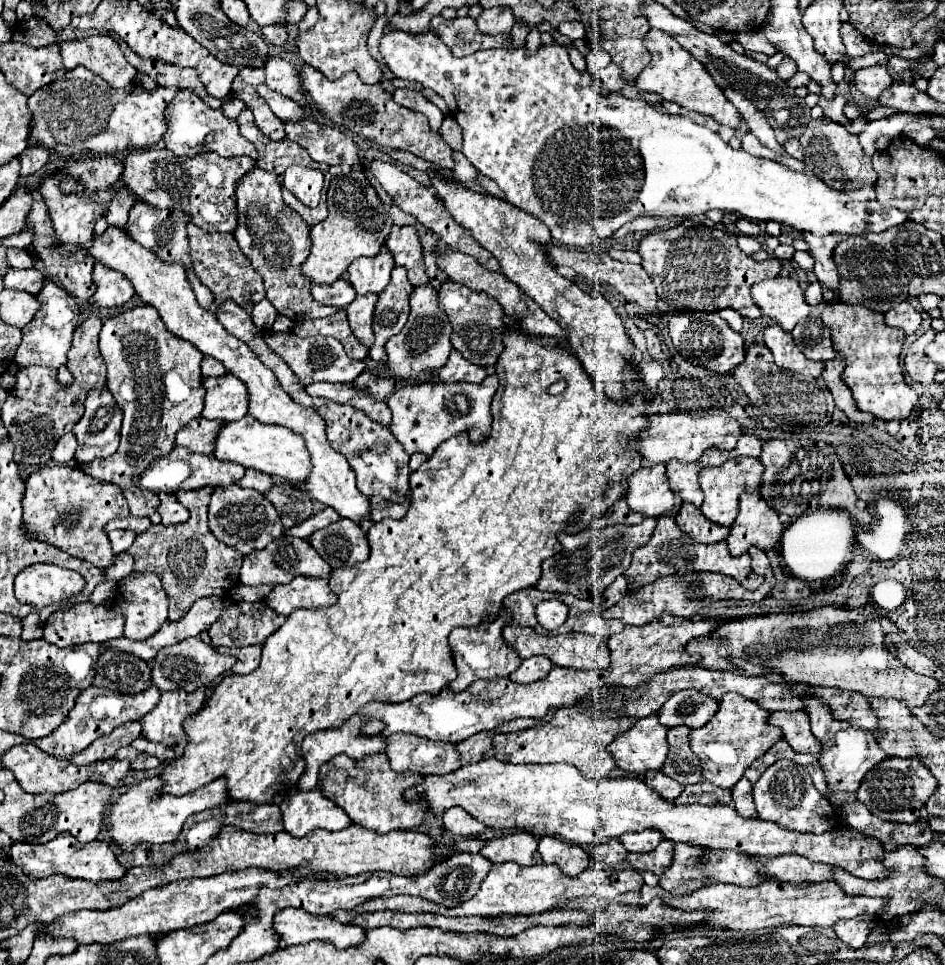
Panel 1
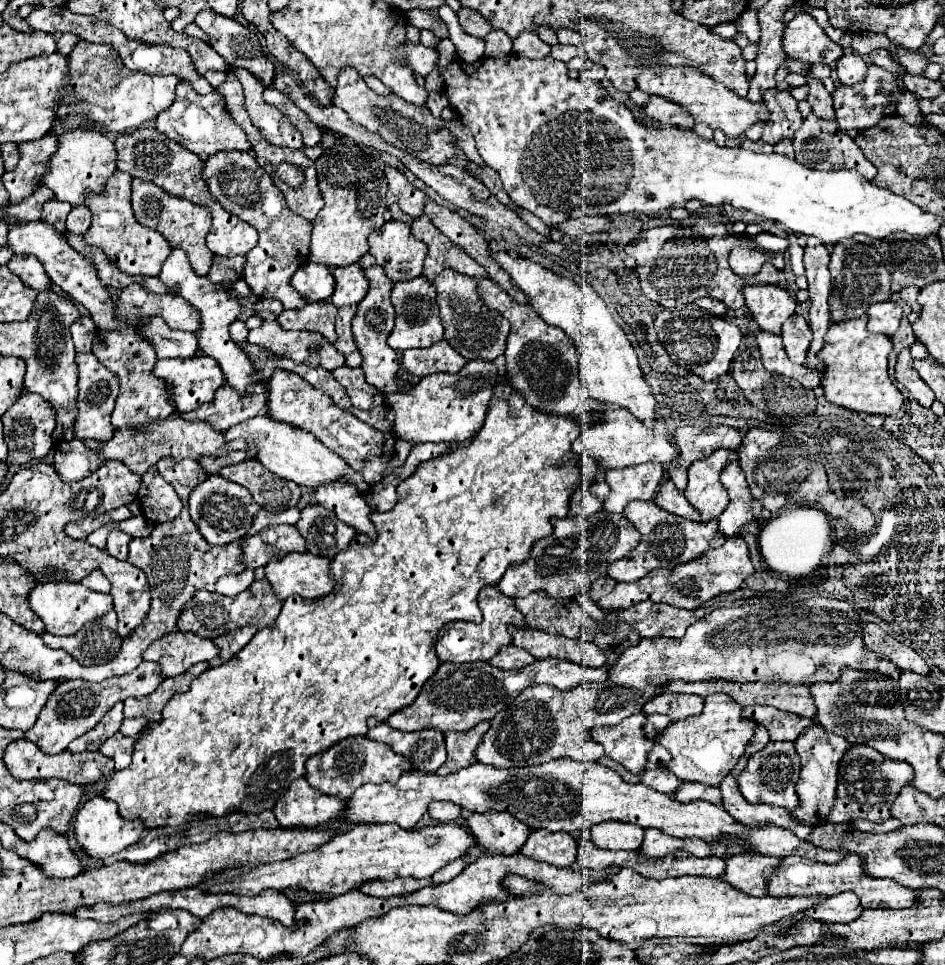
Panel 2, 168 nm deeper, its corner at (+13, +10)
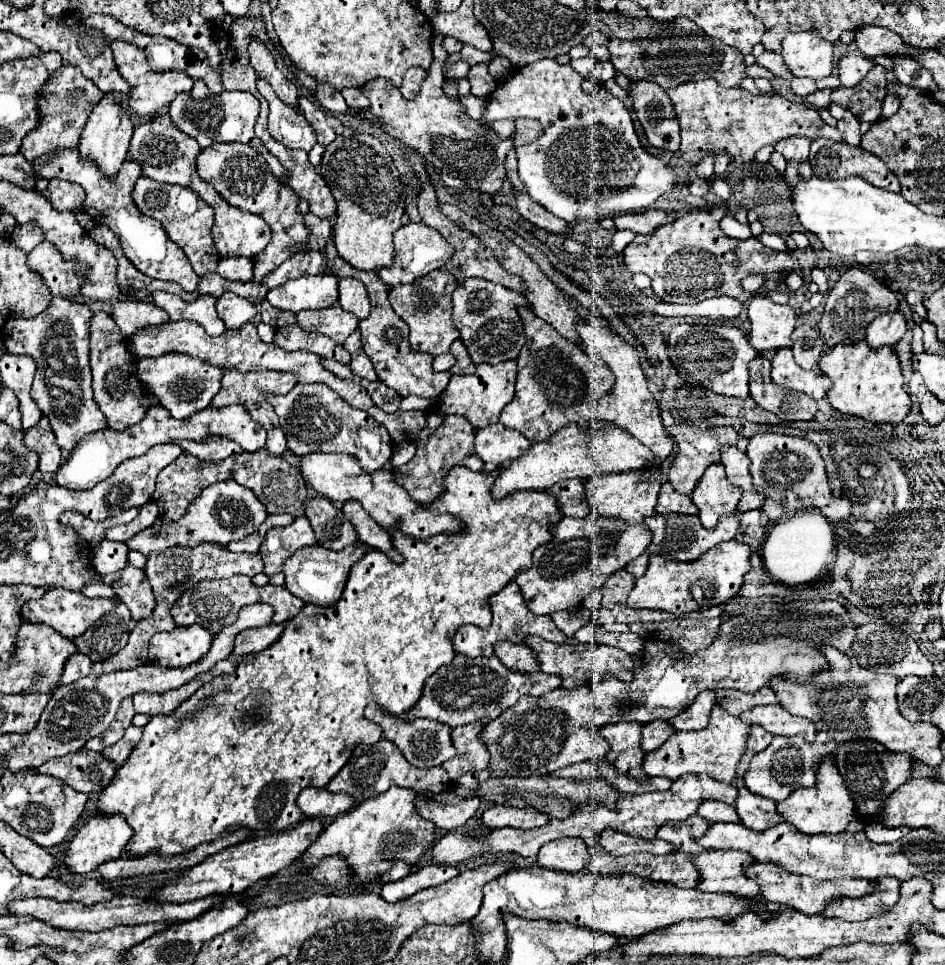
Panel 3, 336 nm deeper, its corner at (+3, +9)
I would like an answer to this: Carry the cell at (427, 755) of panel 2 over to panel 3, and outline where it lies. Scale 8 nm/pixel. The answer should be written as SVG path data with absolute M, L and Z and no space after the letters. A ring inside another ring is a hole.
M370 703L366 707L366 717L370 721L374 721L376 725L382 727L382 733L386 739L390 739L392 743L398 745L398 749L402 751L402 755L406 757L406 761L414 767L434 767L434 765L442 765L444 761L448 761L450 757L454 757L454 745L450 741L450 727L438 723L438 721L430 721L430 719L418 719L418 721L404 721L398 715L388 713L386 709L382 709L378 703Z

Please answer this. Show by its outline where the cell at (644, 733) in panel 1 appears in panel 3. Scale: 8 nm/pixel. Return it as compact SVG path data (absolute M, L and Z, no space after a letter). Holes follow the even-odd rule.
M614 723L604 725L600 729L600 735L610 743L610 751L606 753L604 761L608 765L614 765L622 775L628 775L632 779L646 779L646 773L642 769L644 751L640 747L642 741L642 725L640 723Z

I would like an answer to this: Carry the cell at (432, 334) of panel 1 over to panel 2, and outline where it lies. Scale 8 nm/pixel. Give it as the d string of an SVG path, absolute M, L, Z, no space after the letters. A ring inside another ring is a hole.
M418 276L408 282L396 282L392 288L392 304L396 308L396 326L392 334L388 336L390 348L398 352L408 350L408 348L430 348L432 344L442 340L444 328L438 316L436 292L434 292L434 286L424 276Z

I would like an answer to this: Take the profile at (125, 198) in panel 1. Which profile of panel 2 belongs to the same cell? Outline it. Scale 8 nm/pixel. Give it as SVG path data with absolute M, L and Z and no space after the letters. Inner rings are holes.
M116 170L108 178L108 184L100 194L90 194L86 198L86 206L92 212L92 226L84 234L84 240L90 246L100 248L108 256L108 260L126 274L156 276L166 256L170 254L170 246L156 230L144 228L142 224L136 222L130 206L130 182L132 182L132 176Z

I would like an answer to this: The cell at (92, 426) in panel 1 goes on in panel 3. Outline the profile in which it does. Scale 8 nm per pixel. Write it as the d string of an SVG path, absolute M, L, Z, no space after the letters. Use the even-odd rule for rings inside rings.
M104 311L94 313L90 321L90 367L92 367L92 379L94 379L92 381L94 401L100 407L100 411L106 415L108 429L124 431L130 425L138 423L146 415L150 405L146 405L126 339L122 337L114 319Z

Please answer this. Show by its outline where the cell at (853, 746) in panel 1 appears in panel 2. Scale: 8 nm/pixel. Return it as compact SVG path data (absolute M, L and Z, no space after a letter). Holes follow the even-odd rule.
M812 724L808 730L804 730L798 740L794 742L794 748L802 760L802 772L798 780L798 796L800 796L800 806L790 812L804 824L824 824L826 816L834 804L836 796L836 786L838 786L838 764L848 752L852 744L836 734L830 734L828 730L820 728L820 724Z

